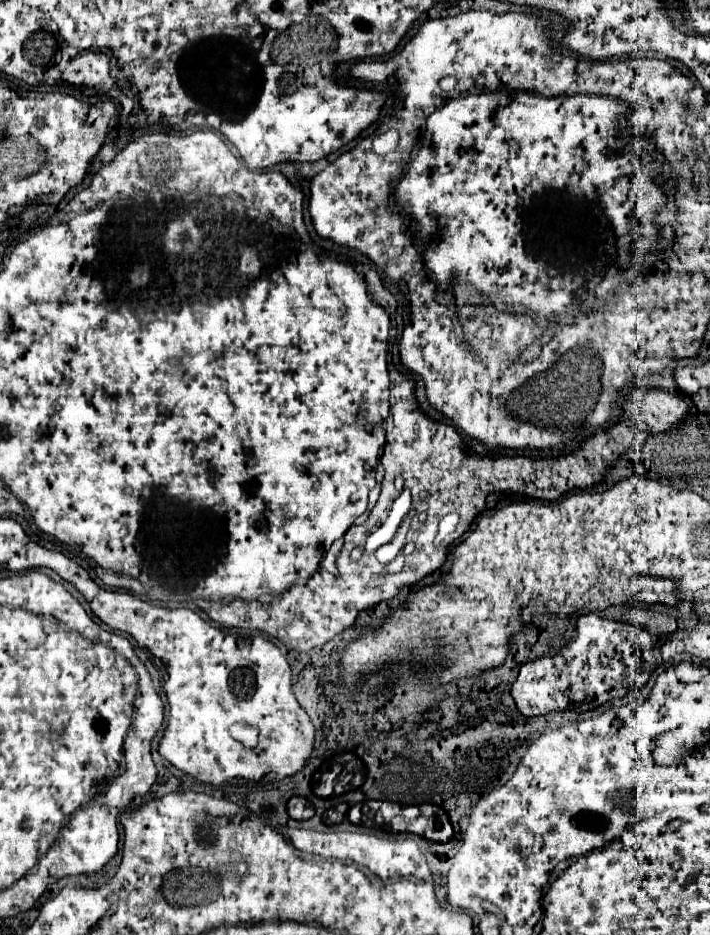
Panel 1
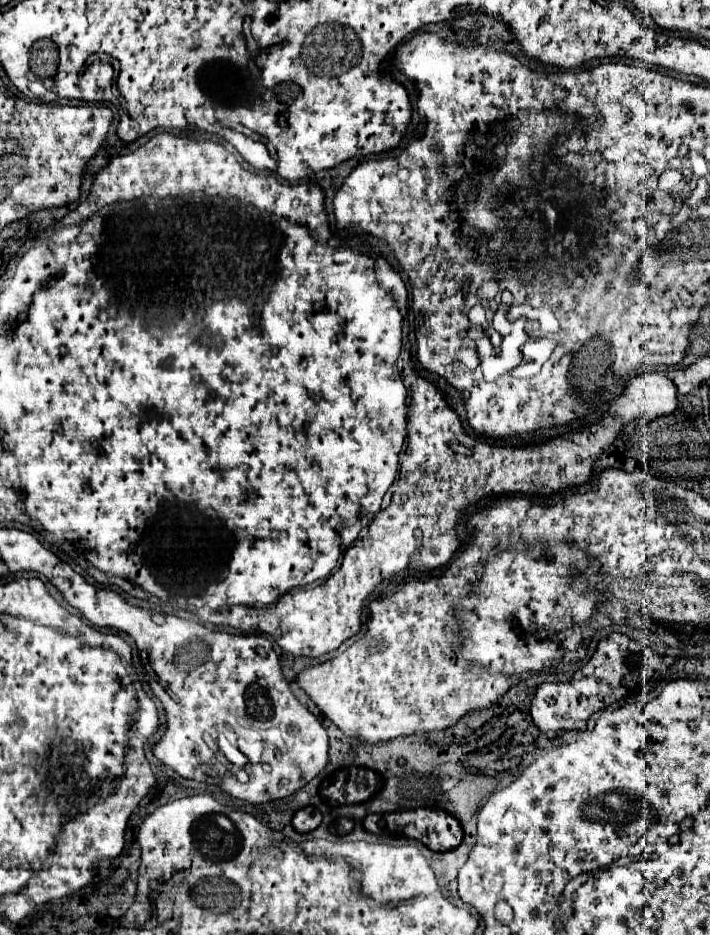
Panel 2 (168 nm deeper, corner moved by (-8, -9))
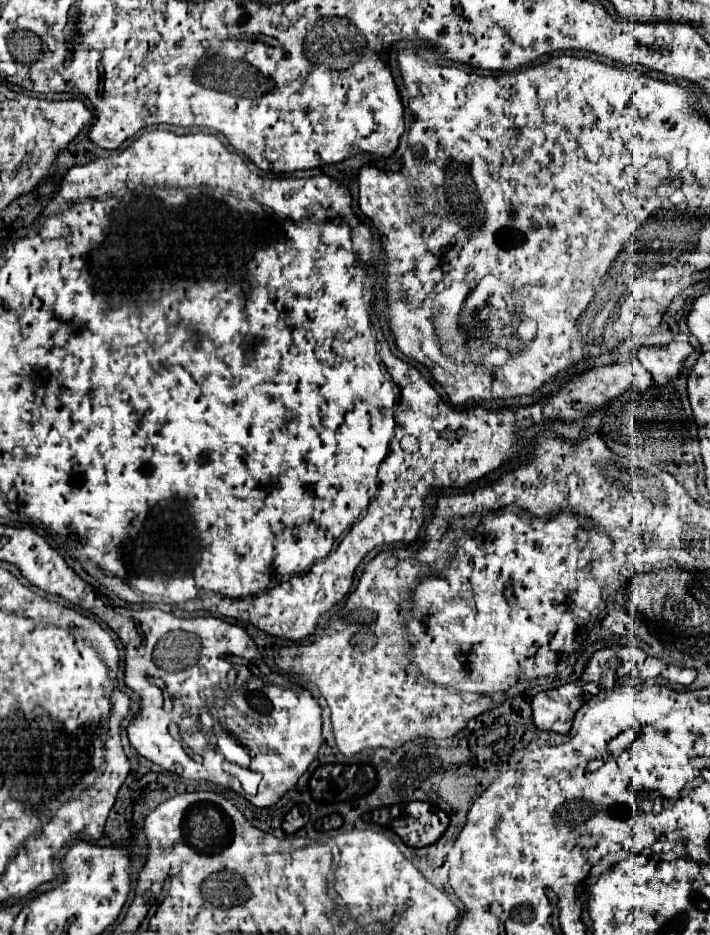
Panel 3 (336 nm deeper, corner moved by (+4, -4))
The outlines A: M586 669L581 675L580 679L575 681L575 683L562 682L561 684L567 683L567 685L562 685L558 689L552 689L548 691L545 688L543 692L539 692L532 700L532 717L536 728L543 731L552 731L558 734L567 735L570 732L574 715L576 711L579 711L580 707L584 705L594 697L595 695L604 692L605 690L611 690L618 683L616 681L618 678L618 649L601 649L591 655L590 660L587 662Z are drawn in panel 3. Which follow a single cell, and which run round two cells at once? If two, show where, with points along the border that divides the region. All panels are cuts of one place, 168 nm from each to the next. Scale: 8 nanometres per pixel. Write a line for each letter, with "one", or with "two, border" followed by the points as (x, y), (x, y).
A: one

